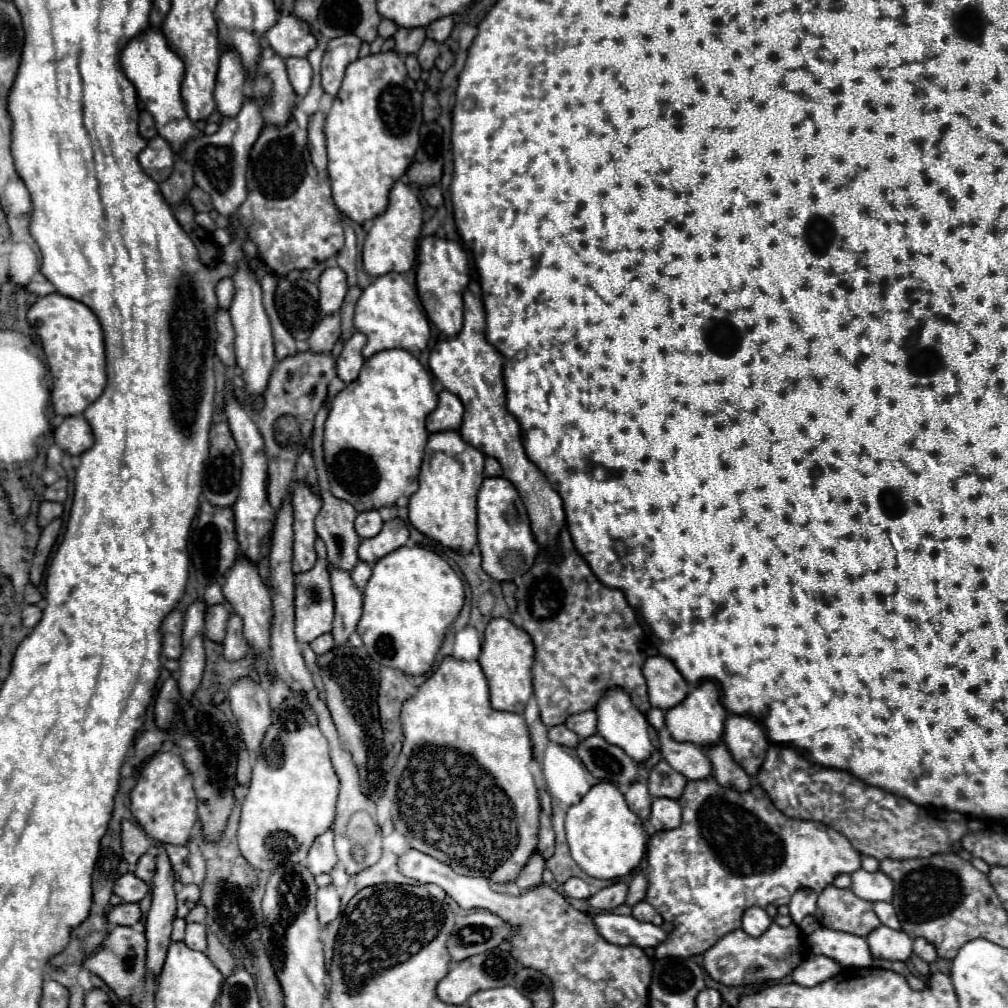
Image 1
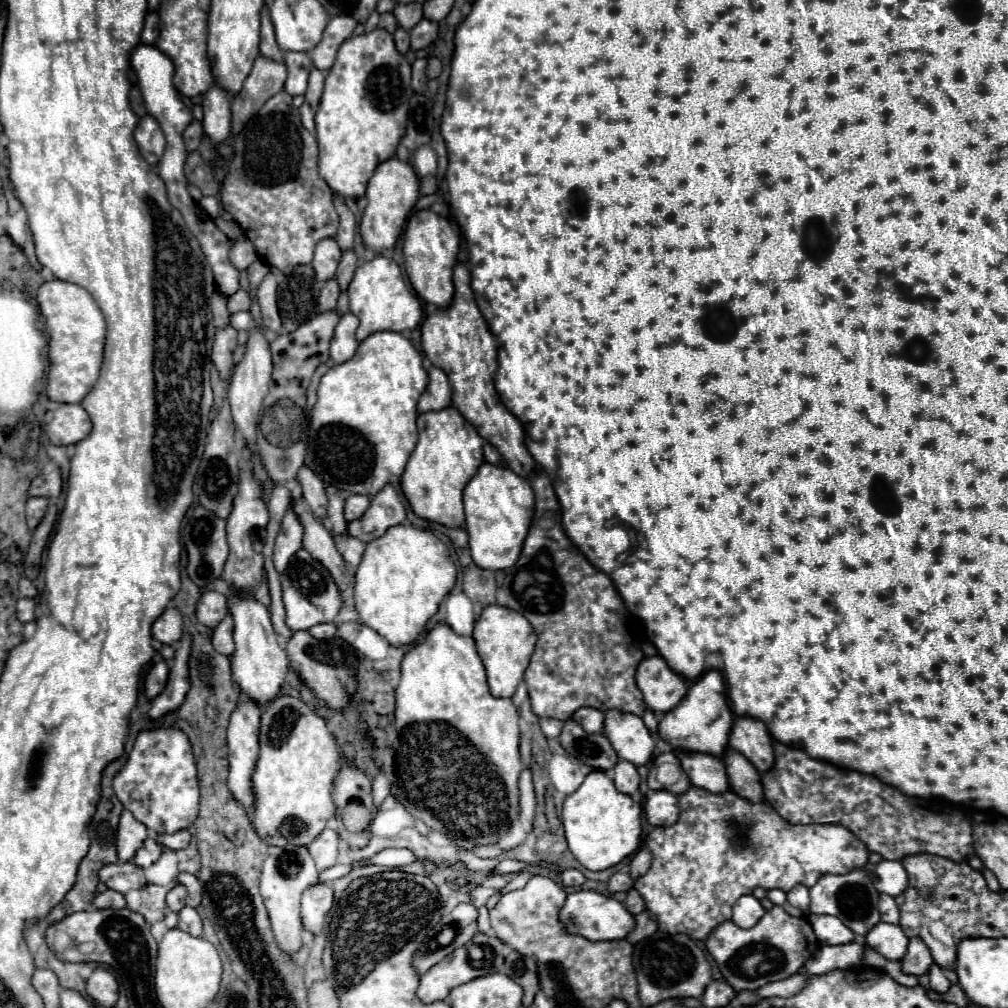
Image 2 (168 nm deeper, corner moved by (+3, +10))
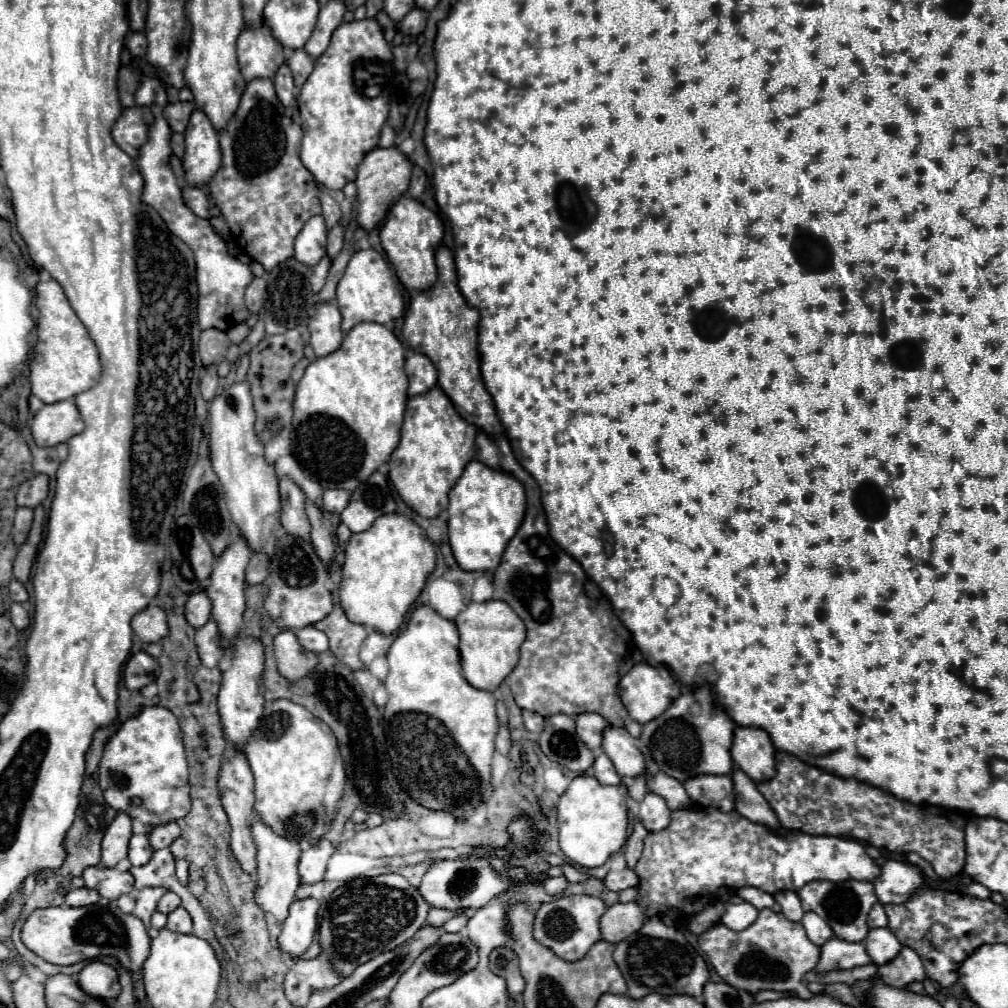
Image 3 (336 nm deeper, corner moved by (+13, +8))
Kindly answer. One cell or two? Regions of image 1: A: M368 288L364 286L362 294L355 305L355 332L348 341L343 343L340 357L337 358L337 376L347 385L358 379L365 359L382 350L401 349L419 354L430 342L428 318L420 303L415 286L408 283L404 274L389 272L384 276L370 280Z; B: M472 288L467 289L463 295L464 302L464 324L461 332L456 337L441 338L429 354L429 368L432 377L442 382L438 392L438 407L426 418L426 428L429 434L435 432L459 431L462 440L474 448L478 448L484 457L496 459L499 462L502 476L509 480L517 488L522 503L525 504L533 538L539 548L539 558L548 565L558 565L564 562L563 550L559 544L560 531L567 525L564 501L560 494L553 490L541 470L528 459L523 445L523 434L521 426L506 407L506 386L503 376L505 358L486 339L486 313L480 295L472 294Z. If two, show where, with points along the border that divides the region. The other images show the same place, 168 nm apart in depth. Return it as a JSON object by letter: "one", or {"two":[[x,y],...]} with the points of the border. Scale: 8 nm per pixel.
{"A":{"two":[[355,331],[359,331],[366,339],[361,350],[364,359]]},"B":{"two":[[442,389],[445,388],[453,393],[464,409],[459,430]]}}

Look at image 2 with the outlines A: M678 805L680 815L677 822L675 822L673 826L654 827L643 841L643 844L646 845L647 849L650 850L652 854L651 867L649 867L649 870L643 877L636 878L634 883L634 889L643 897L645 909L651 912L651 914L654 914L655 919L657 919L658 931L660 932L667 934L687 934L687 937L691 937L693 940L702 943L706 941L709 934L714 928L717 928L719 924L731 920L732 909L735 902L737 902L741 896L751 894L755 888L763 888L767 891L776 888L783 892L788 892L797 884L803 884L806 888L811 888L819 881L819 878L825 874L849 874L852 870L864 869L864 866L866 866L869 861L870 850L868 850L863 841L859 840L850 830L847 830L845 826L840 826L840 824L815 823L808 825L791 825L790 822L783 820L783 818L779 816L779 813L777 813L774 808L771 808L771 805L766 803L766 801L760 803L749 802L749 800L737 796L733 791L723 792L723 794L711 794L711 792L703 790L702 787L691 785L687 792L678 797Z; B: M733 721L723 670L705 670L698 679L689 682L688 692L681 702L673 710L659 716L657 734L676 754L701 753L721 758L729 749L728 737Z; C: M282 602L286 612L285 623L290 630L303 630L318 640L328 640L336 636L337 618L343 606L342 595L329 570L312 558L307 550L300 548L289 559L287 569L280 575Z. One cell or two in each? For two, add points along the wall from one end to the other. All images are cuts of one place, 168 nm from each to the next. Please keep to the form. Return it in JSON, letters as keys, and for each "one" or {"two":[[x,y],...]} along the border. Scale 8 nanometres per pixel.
{"A":"one","B":"one","C":{"two":[[335,622],[316,623],[306,631]]}}

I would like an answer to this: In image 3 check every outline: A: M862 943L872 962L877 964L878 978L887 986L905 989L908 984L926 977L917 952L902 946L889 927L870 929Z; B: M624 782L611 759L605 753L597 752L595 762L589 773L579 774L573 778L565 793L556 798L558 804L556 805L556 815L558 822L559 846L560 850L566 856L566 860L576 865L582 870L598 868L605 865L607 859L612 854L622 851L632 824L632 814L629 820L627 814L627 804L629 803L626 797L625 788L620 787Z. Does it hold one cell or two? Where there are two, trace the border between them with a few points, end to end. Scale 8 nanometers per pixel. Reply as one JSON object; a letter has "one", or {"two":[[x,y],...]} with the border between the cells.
{"A":{"two":[[902,946],[890,960],[877,965]]},"B":{"two":[[588,773],[593,775],[602,784],[619,786]]}}

